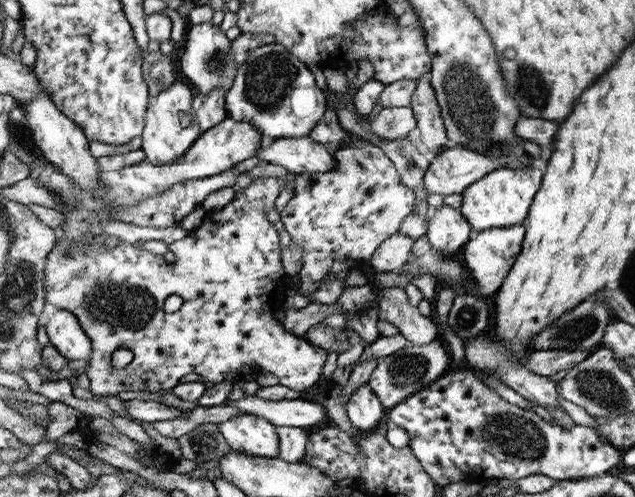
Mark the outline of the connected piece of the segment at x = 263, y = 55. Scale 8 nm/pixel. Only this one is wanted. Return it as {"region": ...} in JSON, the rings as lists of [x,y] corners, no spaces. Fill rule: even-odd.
{"region":[[[274,42],[254,49],[249,57],[239,64],[232,86],[225,94],[225,108],[230,118],[253,124],[267,139],[308,137],[326,112],[323,89],[318,85],[313,72],[308,72],[304,62]]]}

